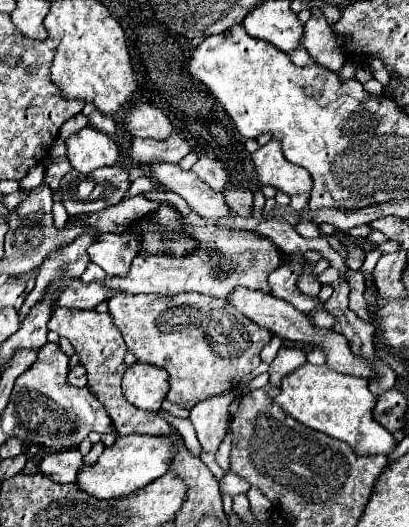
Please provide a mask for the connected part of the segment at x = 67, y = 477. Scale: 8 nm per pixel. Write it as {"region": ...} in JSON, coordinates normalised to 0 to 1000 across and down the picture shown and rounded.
{"region":[[[191,854],[127,858],[108,865],[108,873],[93,880],[93,896],[117,903],[127,915],[161,918],[161,915],[186,915],[196,880],[200,880],[200,861]]]}

